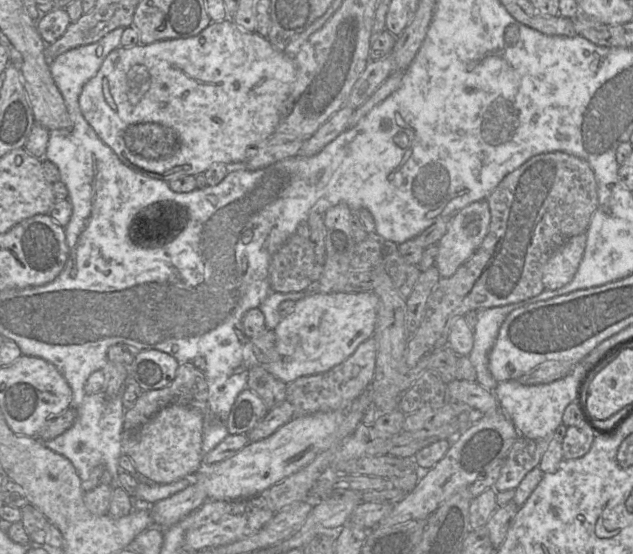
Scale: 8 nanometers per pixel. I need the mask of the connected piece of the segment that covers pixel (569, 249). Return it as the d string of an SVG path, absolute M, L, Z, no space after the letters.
M583 232L567 240L549 258L543 269L545 289L557 290L572 281L586 248L587 235Z

